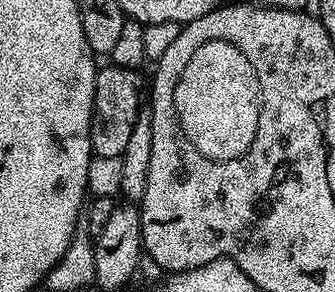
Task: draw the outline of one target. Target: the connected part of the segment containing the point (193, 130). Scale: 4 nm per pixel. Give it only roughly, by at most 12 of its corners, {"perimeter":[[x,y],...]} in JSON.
{"perimeter":[[208,41],[173,93],[180,131],[231,162],[258,132],[247,56]]}

